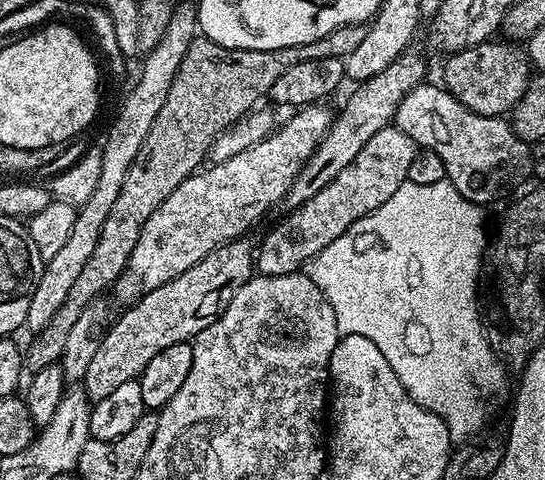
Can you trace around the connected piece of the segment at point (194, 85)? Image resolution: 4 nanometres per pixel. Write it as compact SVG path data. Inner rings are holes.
M365 24L345 25L324 35L324 39L316 43L272 51L220 47L220 43L201 35L188 43L188 51L184 51L184 59L180 59L172 87L168 87L168 99L164 99L164 107L160 107L160 115L156 115L148 139L144 139L144 147L140 147L132 167L128 167L120 199L116 199L112 211L108 211L108 219L104 219L104 231L100 231L100 243L96 243L92 259L84 263L84 271L80 271L76 283L72 283L64 307L52 315L52 321L42 333L33 334L34 342L25 346L24 365L31 374L40 371L40 367L61 362L64 343L76 319L80 319L80 311L101 294L98 293L101 289L109 290L125 271L130 263L132 247L136 247L136 239L140 239L140 231L144 231L144 223L148 223L148 215L152 215L152 211L156 211L156 207L160 207L160 203L164 203L164 199L168 199L168 195L172 195L172 191L176 191L176 187L180 187L180 183L184 183L184 179L203 164L202 160L207 160L214 140L255 108L261 102L258 100L269 94L272 83L276 83L276 79L285 75L294 64L305 63L308 59L344 59L352 55L366 31Z

